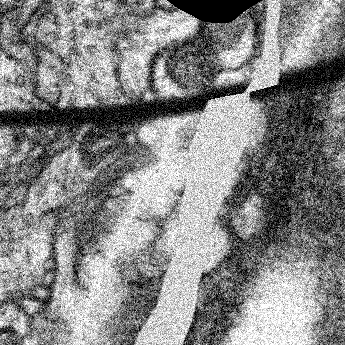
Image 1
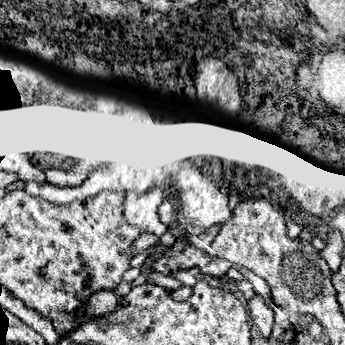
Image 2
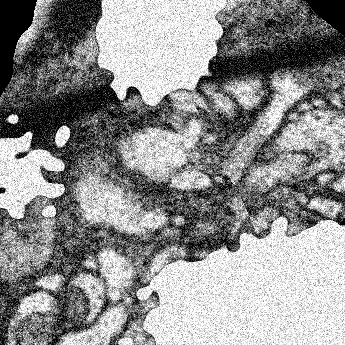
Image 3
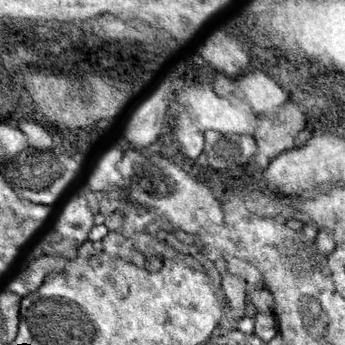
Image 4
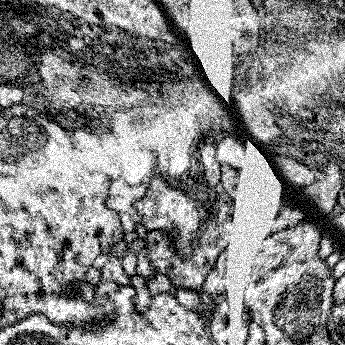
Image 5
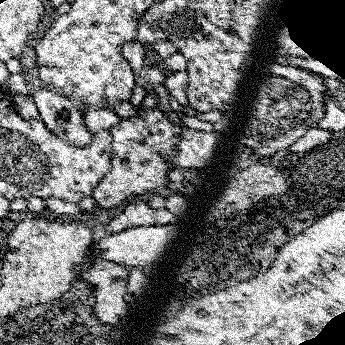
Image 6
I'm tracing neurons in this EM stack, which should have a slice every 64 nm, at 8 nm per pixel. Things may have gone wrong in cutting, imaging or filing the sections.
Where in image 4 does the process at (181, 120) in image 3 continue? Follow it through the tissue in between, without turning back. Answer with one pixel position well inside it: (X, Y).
(262, 93)

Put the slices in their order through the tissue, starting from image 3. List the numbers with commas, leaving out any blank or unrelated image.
3, 1, 4, 2, 5, 6

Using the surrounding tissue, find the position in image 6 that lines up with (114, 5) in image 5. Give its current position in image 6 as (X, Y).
(291, 289)

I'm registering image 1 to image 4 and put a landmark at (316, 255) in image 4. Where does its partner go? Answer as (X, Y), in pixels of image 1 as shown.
(22, 298)

